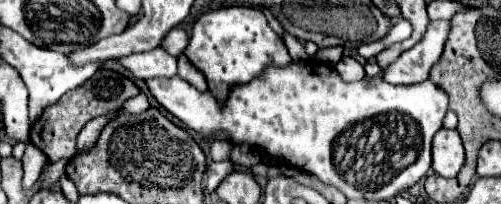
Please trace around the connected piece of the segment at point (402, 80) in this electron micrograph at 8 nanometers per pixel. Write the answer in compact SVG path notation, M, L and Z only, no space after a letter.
M437 20L429 22L429 28L419 44L403 52L391 66L383 70L383 80L389 84L417 84L427 80L429 70L437 64L443 54L443 44L447 40L449 22Z

